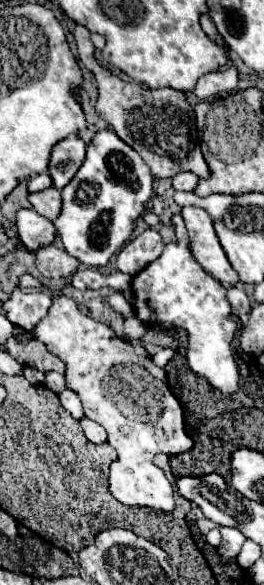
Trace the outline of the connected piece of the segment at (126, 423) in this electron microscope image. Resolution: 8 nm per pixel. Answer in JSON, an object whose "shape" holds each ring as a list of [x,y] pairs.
{"shape":[[[59,296],[55,298],[53,306],[49,308],[47,316],[41,318],[31,334],[41,340],[51,354],[57,354],[65,366],[65,380],[67,388],[75,390],[83,402],[85,416],[99,422],[107,430],[107,442],[115,448],[117,460],[111,462],[109,472],[109,490],[111,494],[127,506],[147,506],[163,512],[171,512],[175,508],[172,485],[164,472],[155,466],[153,459],[157,454],[183,454],[191,450],[193,440],[185,430],[184,411],[173,394],[167,388],[167,376],[163,368],[157,368],[151,358],[147,356],[145,348],[139,344],[129,344],[115,336],[115,332],[101,322],[91,320],[89,316],[81,314],[73,298]]]}

